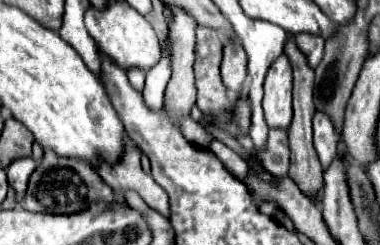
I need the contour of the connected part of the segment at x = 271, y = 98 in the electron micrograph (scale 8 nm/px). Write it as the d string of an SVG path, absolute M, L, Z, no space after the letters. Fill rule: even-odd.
M281 55L269 69L265 77L265 97L263 97L263 111L269 129L289 129L293 119L293 105L291 105L291 63L285 55Z

